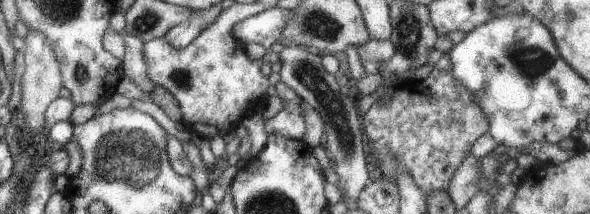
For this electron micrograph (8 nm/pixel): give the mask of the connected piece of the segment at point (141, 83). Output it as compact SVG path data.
M120 30L124 40L124 55L121 58L122 74L130 78L143 92L151 92L154 85L147 78L146 66L143 58L142 42L133 35Z

